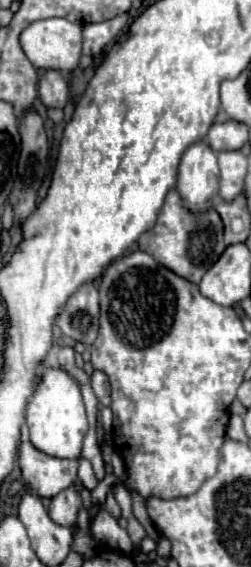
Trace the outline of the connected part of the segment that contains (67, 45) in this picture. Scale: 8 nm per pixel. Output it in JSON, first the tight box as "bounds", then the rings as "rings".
{"bounds":[20,18,82,72],"rings":[[[46,18],[30,24],[20,34],[20,44],[28,56],[28,60],[40,68],[40,70],[60,70],[60,72],[72,72],[80,64],[82,56],[82,26],[68,22],[66,18]]]}

